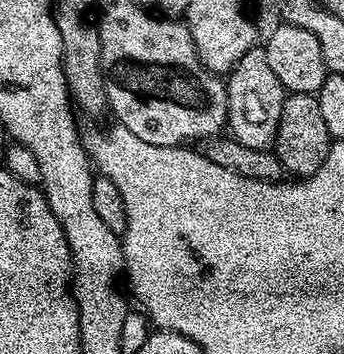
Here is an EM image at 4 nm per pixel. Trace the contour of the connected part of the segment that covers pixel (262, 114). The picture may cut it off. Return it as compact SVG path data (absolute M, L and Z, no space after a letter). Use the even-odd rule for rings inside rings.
M254 46L247 50L247 54L243 54L243 58L239 58L233 71L228 73L225 89L229 99L228 135L251 150L272 149L277 139L279 114L283 110L287 93L272 72L264 47Z

